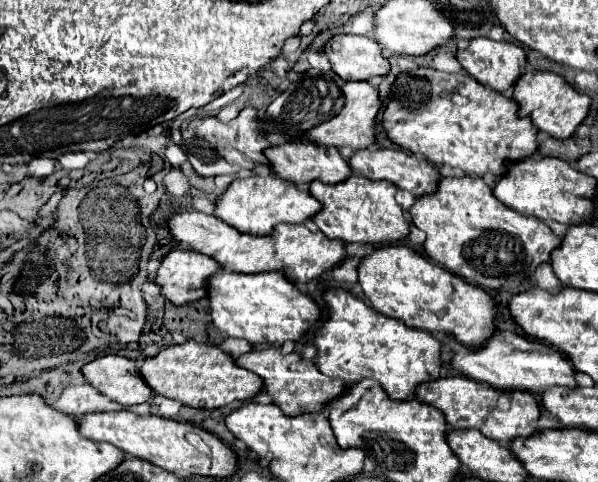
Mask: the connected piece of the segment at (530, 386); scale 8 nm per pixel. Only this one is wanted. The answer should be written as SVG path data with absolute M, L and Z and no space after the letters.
M499 330L483 348L471 350L457 340L451 340L451 336L445 338L445 344L455 350L457 354L451 360L451 366L459 370L461 374L485 382L489 386L501 388L501 390L527 390L527 392L545 392L553 386L565 386L575 390L579 384L575 382L575 370L569 364L565 354L559 354L557 348L551 348L541 342L529 342L517 334L511 334L507 330Z

